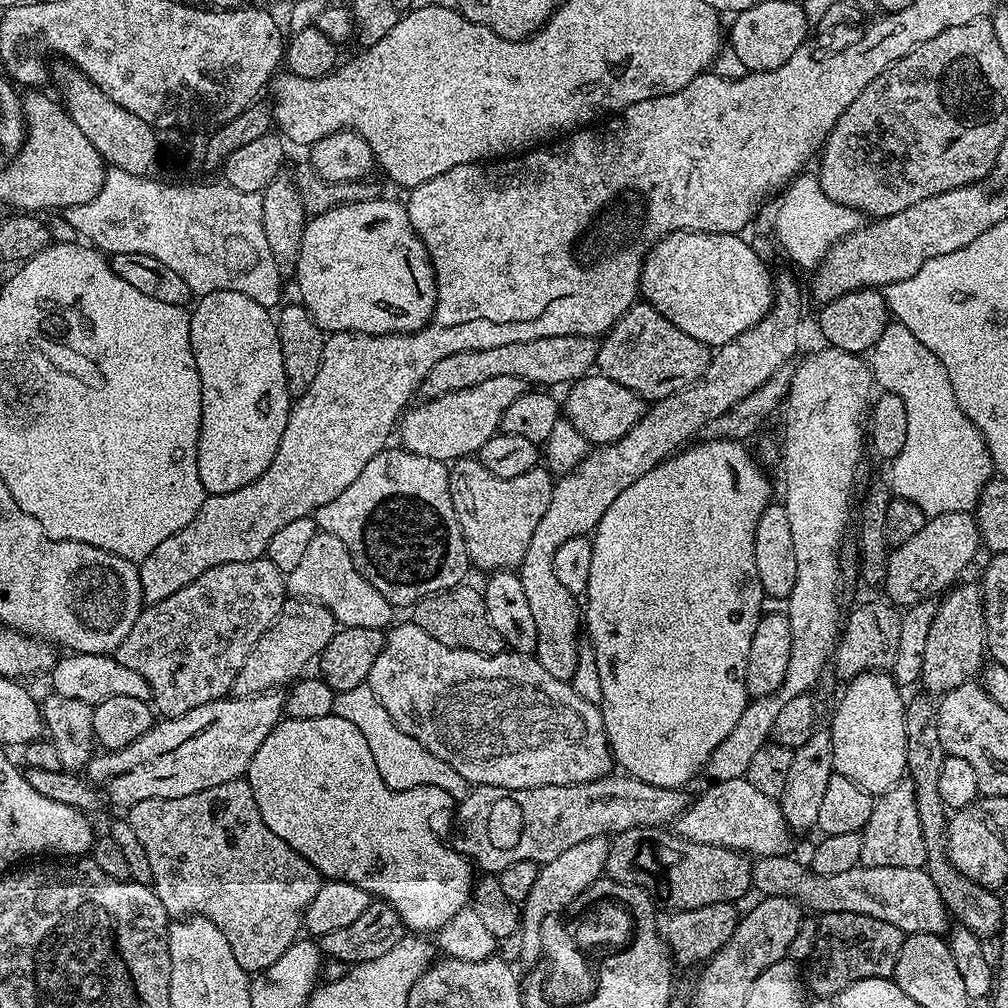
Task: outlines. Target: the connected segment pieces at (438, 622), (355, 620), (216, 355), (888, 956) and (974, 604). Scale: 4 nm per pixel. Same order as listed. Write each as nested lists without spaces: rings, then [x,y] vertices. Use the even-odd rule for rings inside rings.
[[[461,582],[455,588],[435,592],[411,605],[411,623],[426,630],[426,634],[430,634],[430,638],[437,642],[442,642],[442,646],[496,656],[499,652],[505,651],[502,634],[498,634],[498,630],[490,626],[483,591],[479,587],[467,588],[466,585],[467,583]]]
[[[317,531],[302,562],[298,562],[294,570],[286,573],[286,588],[293,597],[313,600],[316,604],[326,606],[326,610],[334,614],[337,625],[346,628],[384,630],[393,623],[392,603],[382,598],[382,594],[378,594],[378,590],[374,590],[374,586],[370,586],[368,579],[357,570],[350,558],[350,550],[346,550],[342,538],[334,538],[334,534],[329,532]]]
[[[214,290],[210,294],[199,297],[195,301],[196,309],[191,309],[188,318],[188,345],[192,348],[194,362],[198,366],[198,374],[202,382],[202,426],[198,438],[198,478],[202,478],[205,493],[217,496],[234,490],[242,490],[242,486],[250,486],[274,462],[274,454],[278,454],[278,442],[282,442],[282,430],[286,430],[290,393],[286,382],[286,370],[282,366],[282,346],[278,342],[278,330],[273,313],[269,309],[258,306],[254,298],[246,298],[246,294],[238,294],[234,290]]]
[[[853,912],[823,913],[816,925],[814,950],[806,961],[807,991],[813,997],[827,998],[866,978],[891,977],[894,966],[898,966],[898,953],[905,935],[898,926],[882,922],[882,918]]]
[[[957,583],[939,601],[934,622],[930,622],[930,635],[926,641],[926,658],[922,661],[920,675],[920,684],[925,693],[943,694],[969,683],[975,677],[972,675],[976,671],[977,675],[985,663],[984,593],[979,583],[964,583]]]

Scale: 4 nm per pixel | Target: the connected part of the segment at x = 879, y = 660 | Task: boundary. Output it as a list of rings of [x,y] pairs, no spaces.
[[[880,600],[858,605],[849,616],[847,613],[843,621],[842,639],[834,651],[834,668],[836,664],[836,672],[841,676],[841,681],[853,680],[864,672],[891,669],[892,663],[898,658],[898,637],[902,631],[901,613],[891,603]]]

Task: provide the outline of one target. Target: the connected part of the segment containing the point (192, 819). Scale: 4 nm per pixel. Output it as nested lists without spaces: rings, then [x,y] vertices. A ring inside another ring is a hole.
[[[247,779],[222,782],[222,786],[210,786],[210,790],[198,790],[198,794],[186,794],[186,798],[150,798],[127,809],[126,819],[134,826],[146,858],[150,858],[151,887],[155,888],[162,906],[172,918],[201,916],[218,926],[238,958],[238,966],[249,974],[265,972],[297,939],[302,928],[304,911],[314,902],[322,877],[318,869],[310,866],[302,854],[298,854],[258,814],[258,802],[254,802],[254,790]]]

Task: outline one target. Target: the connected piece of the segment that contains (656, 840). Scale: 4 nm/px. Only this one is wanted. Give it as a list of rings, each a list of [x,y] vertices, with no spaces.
[[[631,828],[611,837],[606,876],[609,880],[617,880],[623,884],[637,884],[639,888],[644,888],[655,897],[661,905],[664,903],[665,909],[694,910],[702,906],[740,902],[747,892],[753,891],[752,865],[753,861],[745,853],[736,852],[733,848],[690,842],[664,828]]]

